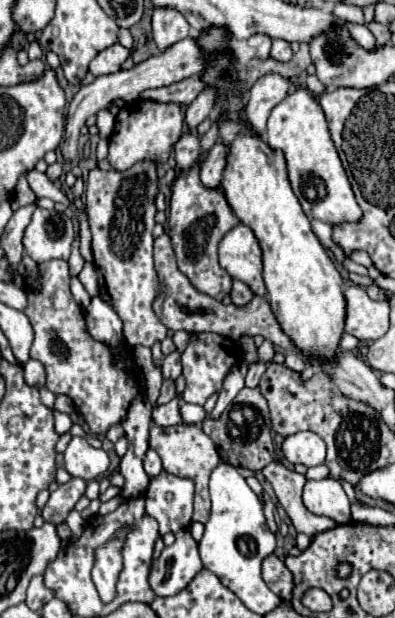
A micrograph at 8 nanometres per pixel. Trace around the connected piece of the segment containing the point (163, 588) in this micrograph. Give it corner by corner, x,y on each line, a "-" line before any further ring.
184,528
174,534
174,544
166,546
152,564
150,586
156,596
174,596
202,570
198,544

